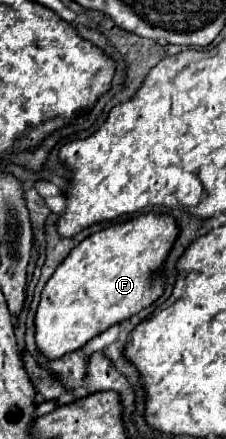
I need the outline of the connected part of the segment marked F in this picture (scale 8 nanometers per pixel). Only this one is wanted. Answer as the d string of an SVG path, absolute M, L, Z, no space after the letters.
M140 214L136 218L130 218L122 224L112 224L88 238L84 238L70 254L68 258L54 270L52 278L46 282L40 304L34 316L34 338L38 350L48 360L58 360L60 356L74 352L82 348L88 340L102 334L114 324L120 324L122 320L138 314L141 310L151 306L160 294L162 286L148 284L150 274L158 270L168 256L174 238L178 234L178 228L170 216L158 216L158 214Z

